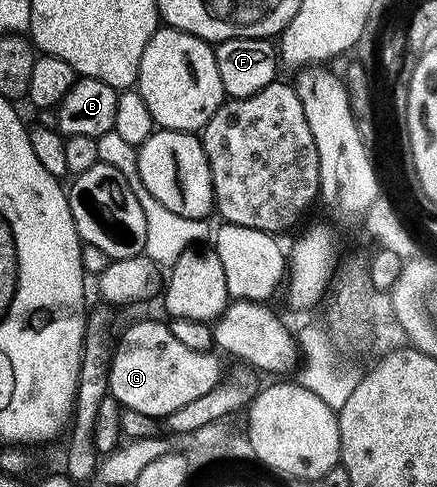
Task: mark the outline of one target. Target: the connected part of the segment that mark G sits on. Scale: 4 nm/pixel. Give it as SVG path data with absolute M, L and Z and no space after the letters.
M165 320L138 321L117 338L111 361L109 396L114 397L122 409L165 419L218 385L224 376L224 368L217 356L219 354L214 351L194 351L184 347L172 335Z

